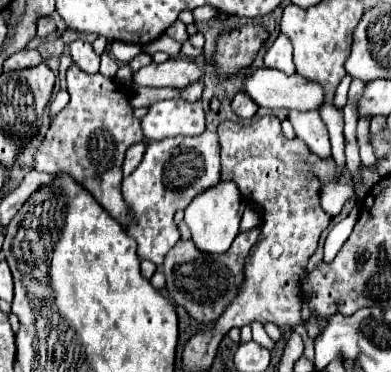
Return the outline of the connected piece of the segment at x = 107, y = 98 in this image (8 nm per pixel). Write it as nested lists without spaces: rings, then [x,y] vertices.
[[[72,65],[66,73],[66,81],[70,103],[54,117],[44,141],[34,155],[32,169],[52,175],[60,171],[68,173],[94,195],[94,199],[108,211],[110,217],[114,217],[122,227],[128,227],[134,223],[134,215],[130,215],[130,207],[126,207],[120,191],[120,183],[124,179],[122,161],[130,145],[144,141],[140,121],[132,115],[134,109],[128,103],[128,95],[124,95],[112,79],[100,73],[88,75]]]

